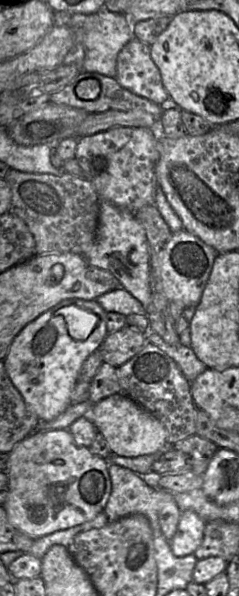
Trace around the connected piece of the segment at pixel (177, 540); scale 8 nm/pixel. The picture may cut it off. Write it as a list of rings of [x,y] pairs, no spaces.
[[[183,511],[170,541],[172,553],[176,557],[193,554],[202,543],[206,523],[194,511]]]

